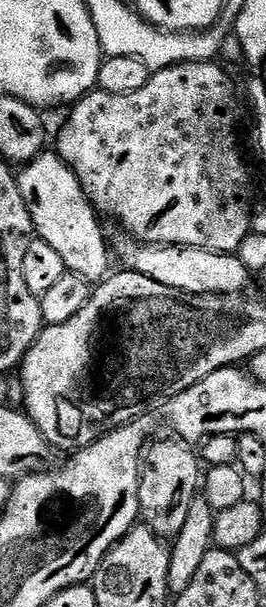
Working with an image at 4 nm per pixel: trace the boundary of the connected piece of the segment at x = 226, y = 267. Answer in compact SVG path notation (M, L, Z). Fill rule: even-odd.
M124 238L120 245L115 245L115 255L125 269L137 272L154 282L162 282L162 286L170 286L174 290L182 290L199 296L235 296L243 293L250 279L248 267L242 263L239 255L227 252L211 252L205 248L178 248L175 246L161 246L158 244L142 244L139 240Z

